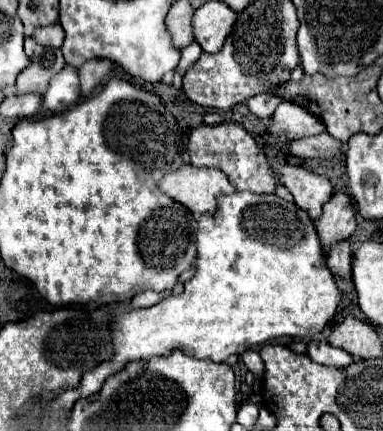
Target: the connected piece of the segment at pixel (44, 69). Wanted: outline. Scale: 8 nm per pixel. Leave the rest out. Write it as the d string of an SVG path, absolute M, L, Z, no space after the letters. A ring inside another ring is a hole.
M33 37L25 39L25 53L31 59L31 65L17 75L17 93L45 93L49 79L65 67L61 49L43 47Z

